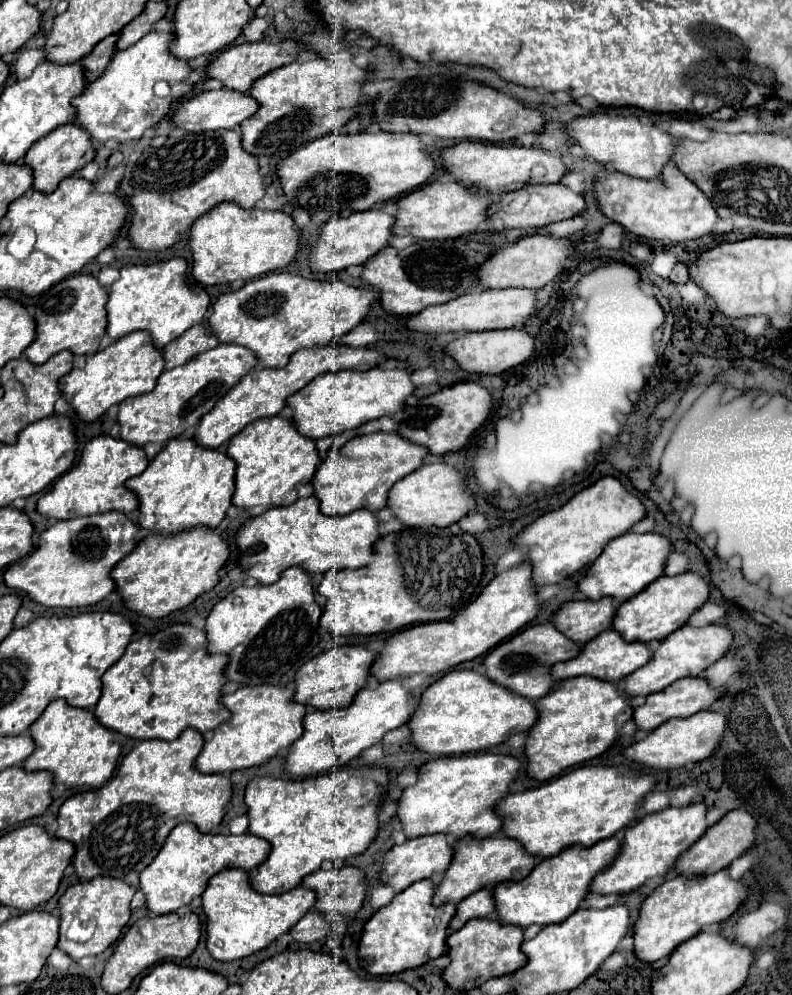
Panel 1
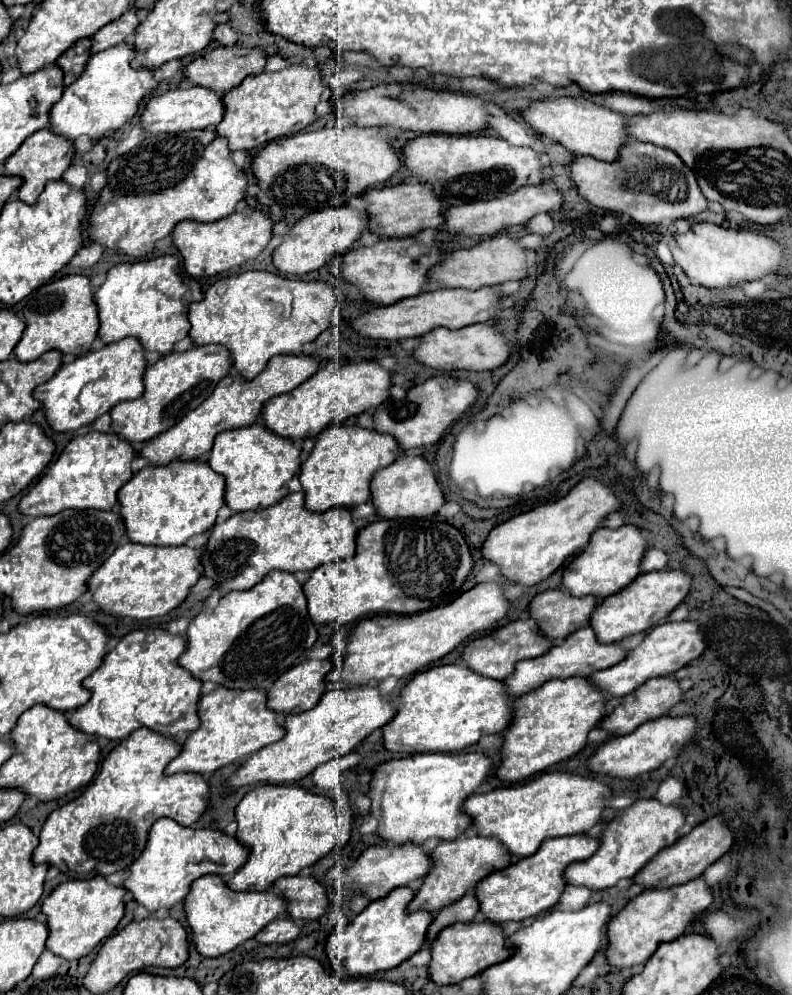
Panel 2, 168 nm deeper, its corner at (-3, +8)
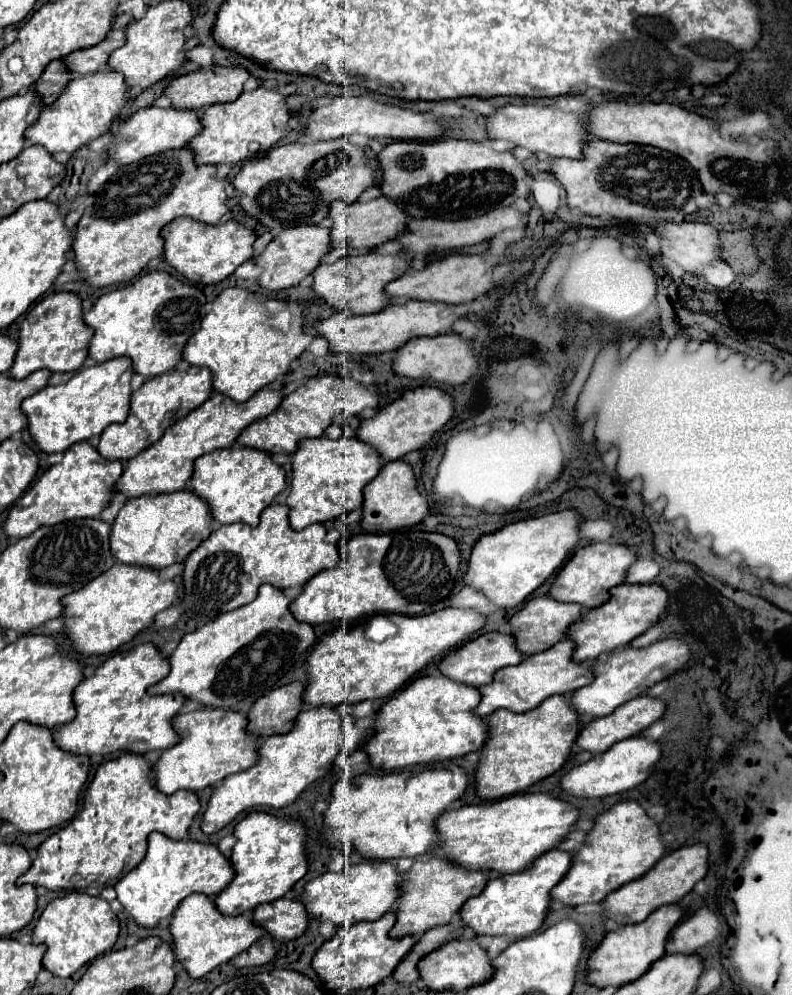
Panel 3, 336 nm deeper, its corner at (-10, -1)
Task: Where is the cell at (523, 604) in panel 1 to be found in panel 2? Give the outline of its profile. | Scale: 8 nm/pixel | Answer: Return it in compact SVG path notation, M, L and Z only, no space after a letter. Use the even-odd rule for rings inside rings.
M484 582L458 596L452 604L434 608L412 616L390 616L390 626L380 626L378 620L362 620L346 642L346 650L340 654L338 666L328 674L330 682L350 682L352 686L364 686L370 680L382 682L388 676L408 678L420 668L444 658L472 634L494 628L510 612L510 600L506 598L500 582Z

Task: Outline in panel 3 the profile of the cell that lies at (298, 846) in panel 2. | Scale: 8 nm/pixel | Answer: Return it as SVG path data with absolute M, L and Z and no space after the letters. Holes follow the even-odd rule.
M249 813L243 821L235 825L235 845L231 855L231 865L235 869L233 881L215 897L215 907L223 915L243 915L251 913L255 905L271 903L275 899L281 899L305 873L307 873L307 859L305 859L305 829L299 821L281 819L269 813Z

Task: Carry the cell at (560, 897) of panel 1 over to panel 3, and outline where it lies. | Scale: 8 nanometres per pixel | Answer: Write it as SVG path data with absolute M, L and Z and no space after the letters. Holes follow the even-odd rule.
M551 849L543 853L543 857L537 857L529 869L523 869L519 873L511 875L499 875L487 881L481 895L471 897L465 901L465 905L459 909L459 917L463 921L463 927L473 929L477 935L509 935L509 937L527 937L533 931L537 931L545 919L547 907L551 903L551 887L555 887L571 865L571 853Z

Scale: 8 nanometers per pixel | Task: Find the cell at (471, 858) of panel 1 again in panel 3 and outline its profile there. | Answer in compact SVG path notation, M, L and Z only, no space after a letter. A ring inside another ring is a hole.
M431 855L425 861L415 861L411 871L399 883L399 905L395 909L397 921L391 927L389 937L419 937L433 927L447 925L469 897L475 897L483 891L487 875L487 871L467 871L453 867L451 863L447 863L447 859L441 859L437 855Z

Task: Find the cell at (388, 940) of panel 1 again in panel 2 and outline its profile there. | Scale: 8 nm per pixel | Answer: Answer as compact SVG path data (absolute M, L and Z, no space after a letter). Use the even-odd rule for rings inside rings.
M404 886L404 888L394 888L386 898L374 900L364 908L358 916L353 918L347 926L343 926L343 915L341 915L331 933L328 935L328 959L342 960L344 966L336 966L333 961L330 966L334 972L338 973L339 969L344 968L346 974L350 976L366 976L378 970L390 970L400 966L404 960L414 956L426 938L428 926L434 920L434 914L428 910L416 910L410 912L408 904L414 898L414 890Z

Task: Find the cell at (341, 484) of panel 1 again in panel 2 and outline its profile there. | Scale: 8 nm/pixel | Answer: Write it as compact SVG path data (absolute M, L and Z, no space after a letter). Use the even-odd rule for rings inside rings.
M336 424L336 426L326 428L318 436L318 442L316 442L310 458L300 468L300 482L302 482L302 490L306 494L306 506L308 506L308 510L326 512L328 508L334 508L334 506L356 508L356 506L368 502L372 498L372 494L370 494L370 482L372 482L374 474L380 468L386 468L392 462L396 462L400 456L402 456L402 448L396 442L396 438L392 438L390 434L382 434L382 432L360 428L360 426L348 426L348 424Z

